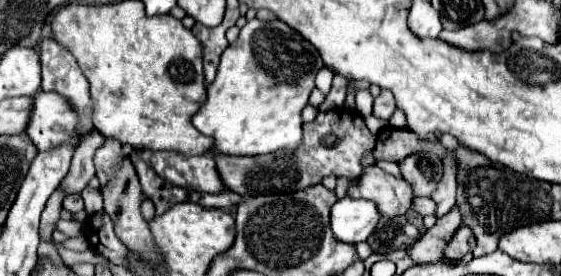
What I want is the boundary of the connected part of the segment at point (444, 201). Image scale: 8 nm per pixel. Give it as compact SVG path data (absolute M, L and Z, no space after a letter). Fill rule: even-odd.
M448 151L446 157L442 157L442 165L444 165L444 175L440 179L440 185L432 193L432 199L438 205L436 209L438 217L446 215L456 205L456 157L452 155L452 151Z

